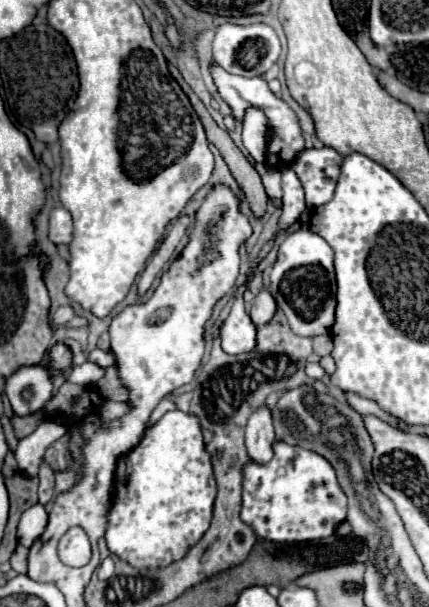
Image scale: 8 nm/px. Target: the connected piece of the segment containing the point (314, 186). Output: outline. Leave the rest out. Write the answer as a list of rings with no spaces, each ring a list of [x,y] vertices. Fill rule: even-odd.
[[[310,147],[300,151],[300,155],[290,165],[304,187],[306,205],[310,209],[332,199],[340,177],[340,163],[342,157],[332,147]]]

